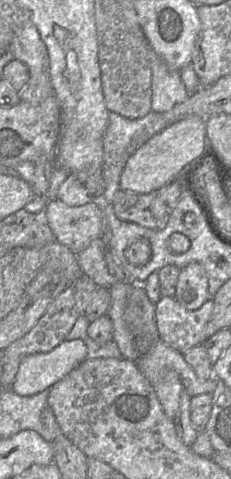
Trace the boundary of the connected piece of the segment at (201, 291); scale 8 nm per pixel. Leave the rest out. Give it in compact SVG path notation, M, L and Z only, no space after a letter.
M199 263L181 268L174 298L187 310L197 310L210 300L208 274Z

